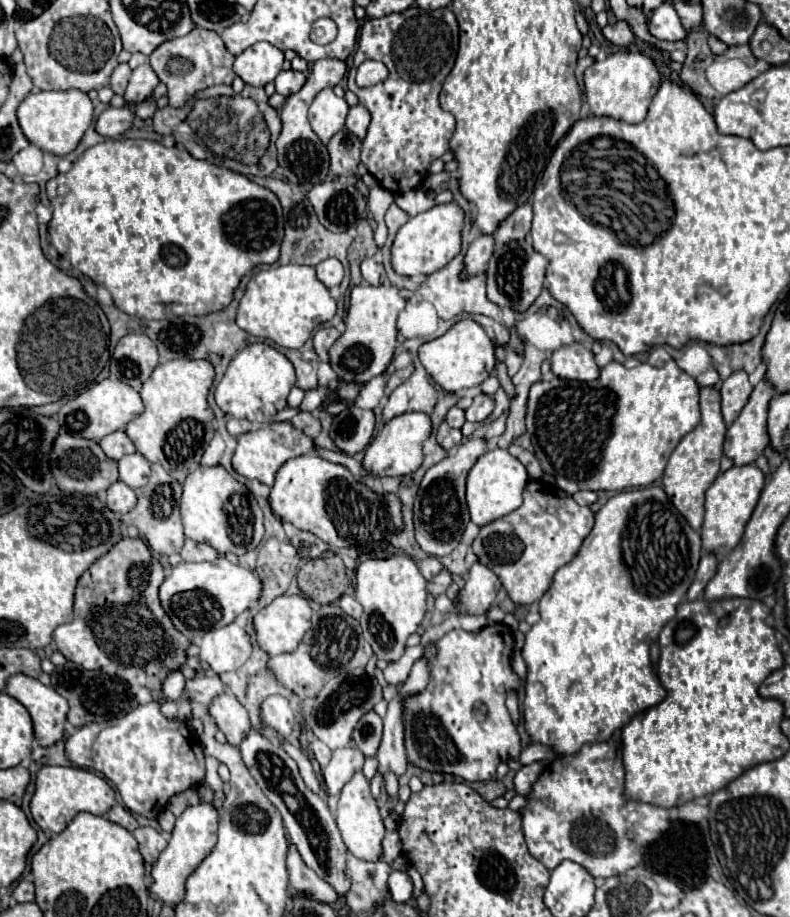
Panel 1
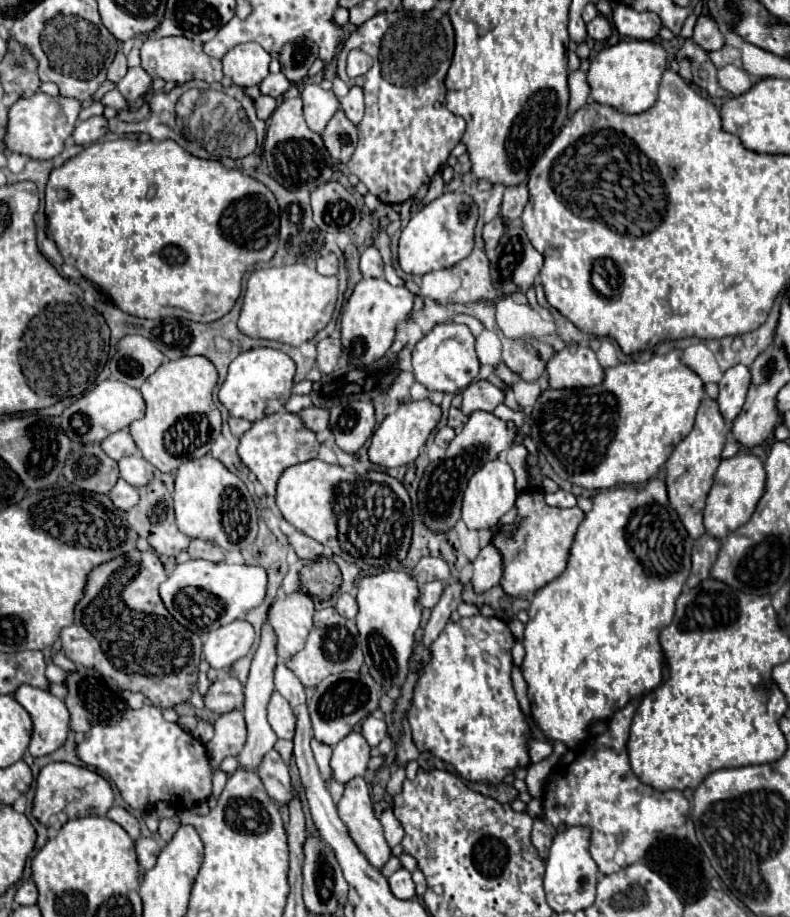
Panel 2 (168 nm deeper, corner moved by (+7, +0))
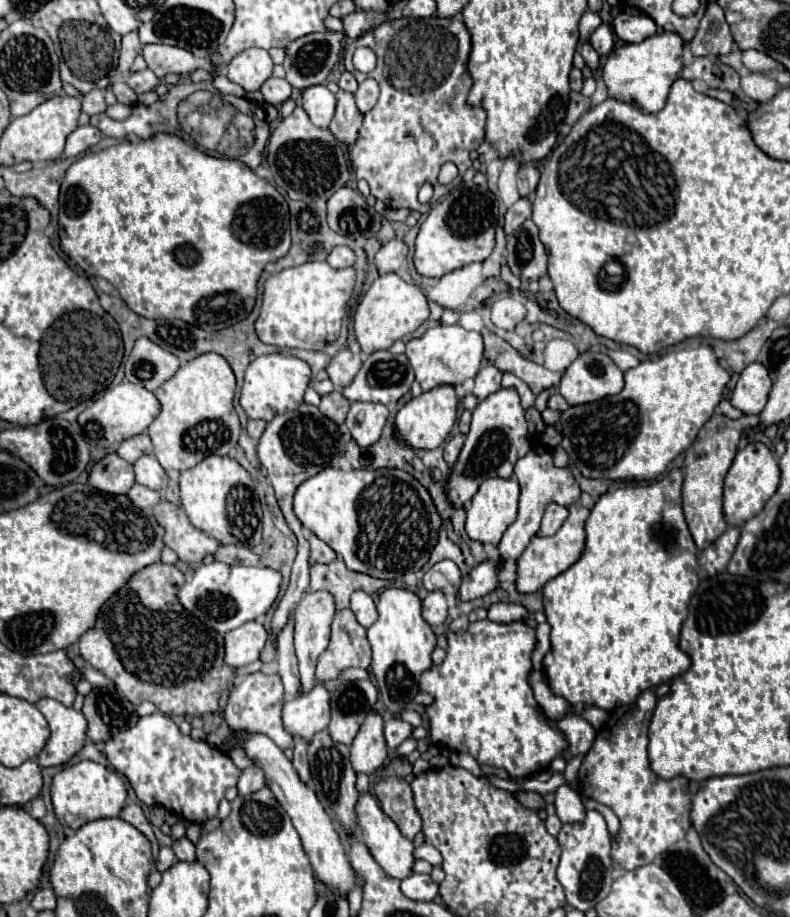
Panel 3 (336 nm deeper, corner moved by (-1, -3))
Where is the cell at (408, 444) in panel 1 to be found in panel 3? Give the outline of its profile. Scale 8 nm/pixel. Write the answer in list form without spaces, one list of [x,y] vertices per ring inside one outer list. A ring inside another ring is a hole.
[[[451,385],[435,387],[419,397],[409,399],[395,417],[395,439],[411,449],[437,449],[451,433],[457,421],[457,395]]]

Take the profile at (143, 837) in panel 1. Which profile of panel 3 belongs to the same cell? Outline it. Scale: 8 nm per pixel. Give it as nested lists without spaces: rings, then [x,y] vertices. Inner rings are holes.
[[[161,847],[159,849],[159,857],[157,857],[157,863],[155,863],[155,867],[163,873],[165,869],[169,869],[173,863],[177,861],[177,857],[175,857],[175,853],[169,849],[169,847]]]

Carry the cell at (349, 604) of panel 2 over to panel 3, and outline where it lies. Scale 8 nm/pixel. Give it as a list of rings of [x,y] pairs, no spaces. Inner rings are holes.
[[[355,591],[351,595],[351,611],[355,613],[357,621],[363,625],[363,627],[371,627],[377,619],[377,609],[375,609],[375,603],[371,599],[371,595],[367,595],[365,591]]]

